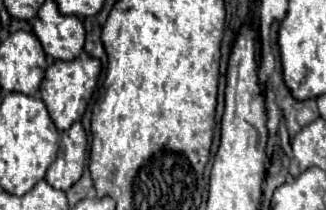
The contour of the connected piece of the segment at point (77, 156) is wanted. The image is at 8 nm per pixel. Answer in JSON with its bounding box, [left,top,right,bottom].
[46,123,86,191]

